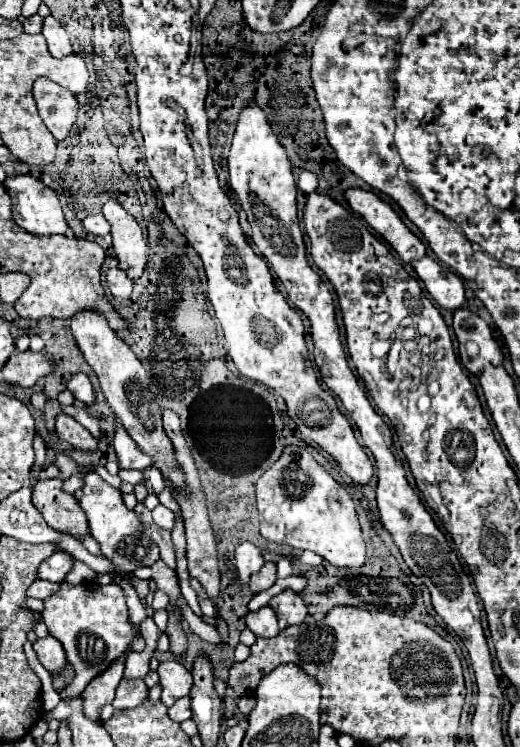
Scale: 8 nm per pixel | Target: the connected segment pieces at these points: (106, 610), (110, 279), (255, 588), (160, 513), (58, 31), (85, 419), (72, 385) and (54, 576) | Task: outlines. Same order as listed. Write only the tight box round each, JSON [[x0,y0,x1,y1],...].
[[41,582,133,700],[107,268,133,302],[249,562,277,594],[153,504,175,530],[41,16,73,58],[61,406,99,438],[67,374,95,406],[37,552,73,582]]

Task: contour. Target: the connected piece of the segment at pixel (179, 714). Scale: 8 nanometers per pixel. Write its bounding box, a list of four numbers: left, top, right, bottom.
[169,696,191,722]

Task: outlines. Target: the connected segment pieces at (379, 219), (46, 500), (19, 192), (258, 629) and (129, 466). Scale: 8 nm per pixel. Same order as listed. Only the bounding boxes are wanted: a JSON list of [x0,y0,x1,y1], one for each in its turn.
[[345,188,425,262],[33,480,87,536],[5,174,69,234],[245,606,279,638],[113,424,151,470]]

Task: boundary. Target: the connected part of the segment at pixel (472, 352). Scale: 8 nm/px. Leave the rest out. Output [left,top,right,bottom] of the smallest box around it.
[453,308,503,374]

